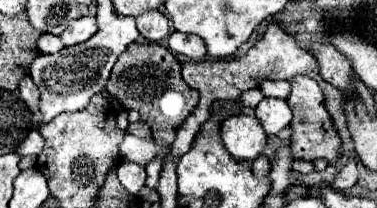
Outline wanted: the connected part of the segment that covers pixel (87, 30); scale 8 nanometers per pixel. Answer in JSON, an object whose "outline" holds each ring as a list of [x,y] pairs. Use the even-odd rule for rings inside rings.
{"outline":[[[83,16],[73,20],[65,32],[61,34],[61,40],[65,42],[65,46],[73,46],[79,42],[85,42],[87,38],[91,38],[97,32],[97,20],[95,16]]]}

